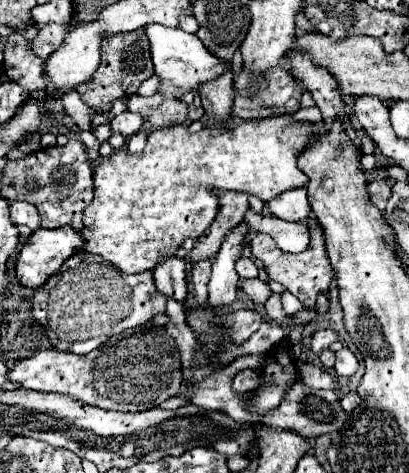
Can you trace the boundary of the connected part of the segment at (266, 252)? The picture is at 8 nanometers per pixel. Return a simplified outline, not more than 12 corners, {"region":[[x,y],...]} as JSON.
{"region":[[307,218],[311,242],[297,254],[279,250],[271,236],[257,233],[251,256],[265,264],[313,310],[335,274],[315,218]]}

